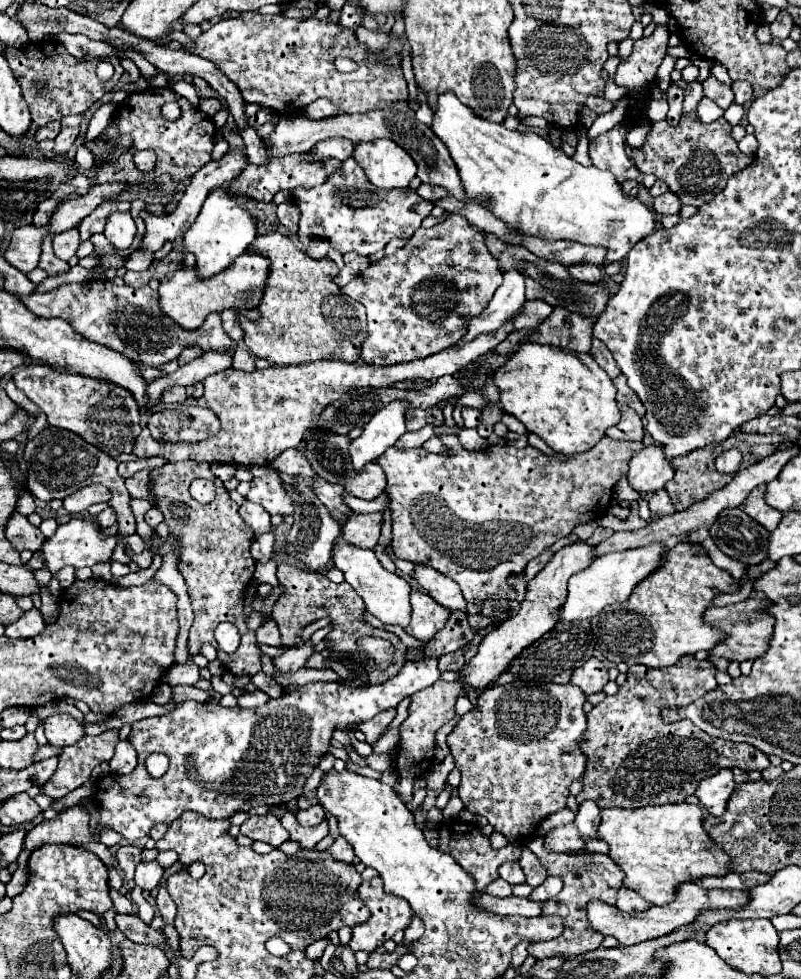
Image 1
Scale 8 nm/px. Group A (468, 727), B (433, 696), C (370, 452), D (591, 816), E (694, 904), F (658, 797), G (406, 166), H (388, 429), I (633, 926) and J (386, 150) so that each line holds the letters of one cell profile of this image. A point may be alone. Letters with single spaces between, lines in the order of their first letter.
A
B
C H
D
E I
F
G J

